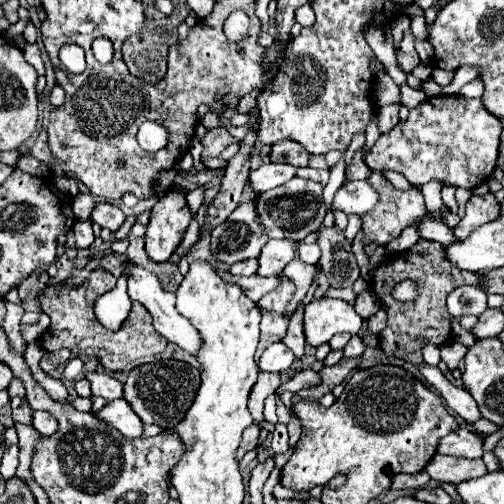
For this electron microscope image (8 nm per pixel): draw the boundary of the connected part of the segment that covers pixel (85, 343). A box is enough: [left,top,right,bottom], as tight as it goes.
[38,268,168,372]

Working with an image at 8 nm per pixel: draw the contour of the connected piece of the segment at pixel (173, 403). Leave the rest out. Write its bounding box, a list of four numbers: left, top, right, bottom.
[124,360,200,428]

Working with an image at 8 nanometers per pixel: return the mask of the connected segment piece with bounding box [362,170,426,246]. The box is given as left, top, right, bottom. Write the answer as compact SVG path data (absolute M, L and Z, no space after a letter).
M374 170L368 180L382 192L382 202L378 202L370 216L362 218L362 230L366 234L366 244L376 240L380 246L386 246L406 226L412 226L426 214L424 196L418 188L408 192L396 190L378 170Z

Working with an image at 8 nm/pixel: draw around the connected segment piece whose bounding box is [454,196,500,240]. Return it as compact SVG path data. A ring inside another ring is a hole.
M474 196L466 204L466 214L460 220L460 224L454 228L454 234L464 240L470 236L478 226L494 222L500 214L500 202L496 198L486 198L486 196Z

